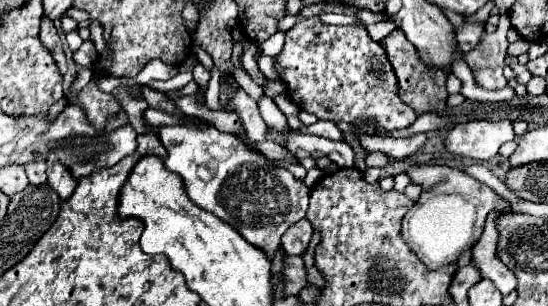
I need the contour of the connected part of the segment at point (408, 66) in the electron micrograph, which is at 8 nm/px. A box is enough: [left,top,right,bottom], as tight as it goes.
[381,28,447,116]

